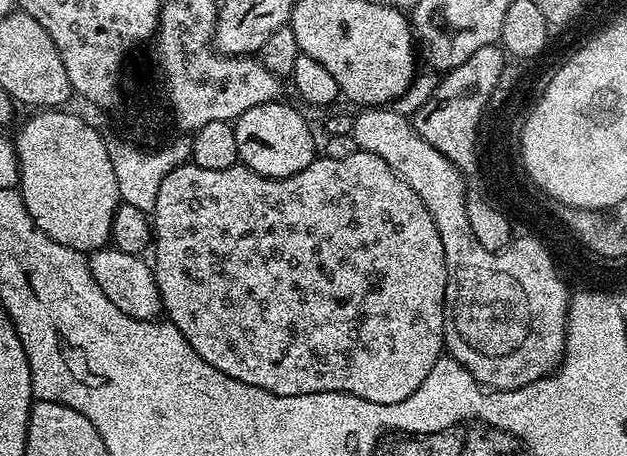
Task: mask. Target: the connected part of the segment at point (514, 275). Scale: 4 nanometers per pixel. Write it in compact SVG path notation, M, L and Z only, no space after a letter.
M371 106L369 108L359 109L354 114L354 123L352 124L350 137L353 138L357 149L363 150L364 152L372 152L372 156L380 156L380 160L384 160L384 164L388 164L388 168L396 171L406 181L408 188L412 188L412 192L416 192L416 196L420 196L420 200L424 200L424 208L428 208L432 220L436 220L436 228L440 232L440 241L444 244L444 260L446 261L446 295L444 296L445 353L449 357L456 359L481 386L491 390L515 390L521 386L532 384L541 378L550 377L558 369L558 365L561 364L562 353L566 350L566 317L568 316L568 308L570 307L571 291L569 289L566 290L565 280L558 275L556 260L546 258L546 254L543 253L543 249L547 246L547 243L534 236L533 238L520 238L518 236L511 241L507 249L489 250L488 248L484 248L484 244L480 244L480 240L476 240L476 236L472 232L472 224L468 224L465 178L462 177L461 172L452 164L452 160L448 160L448 156L444 156L444 152L436 152L436 148L432 144L428 144L428 140L424 140L424 136L420 136L416 132L413 121L407 115L405 118L404 115L397 114L394 108Z

